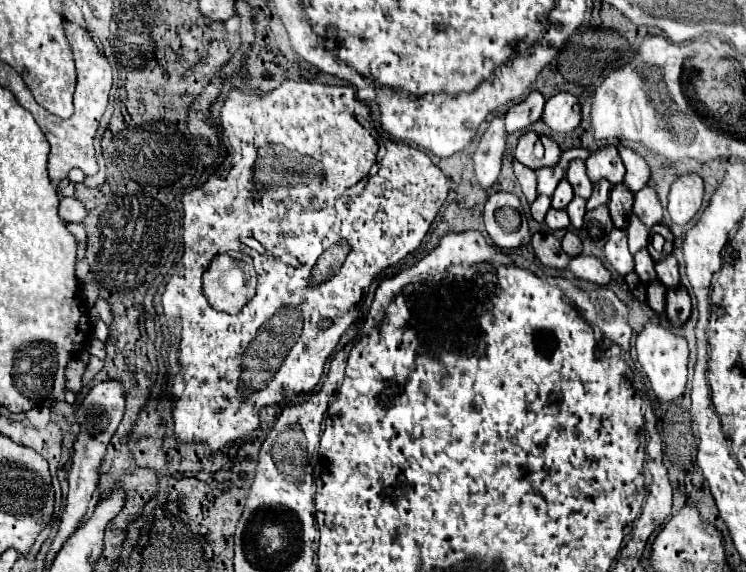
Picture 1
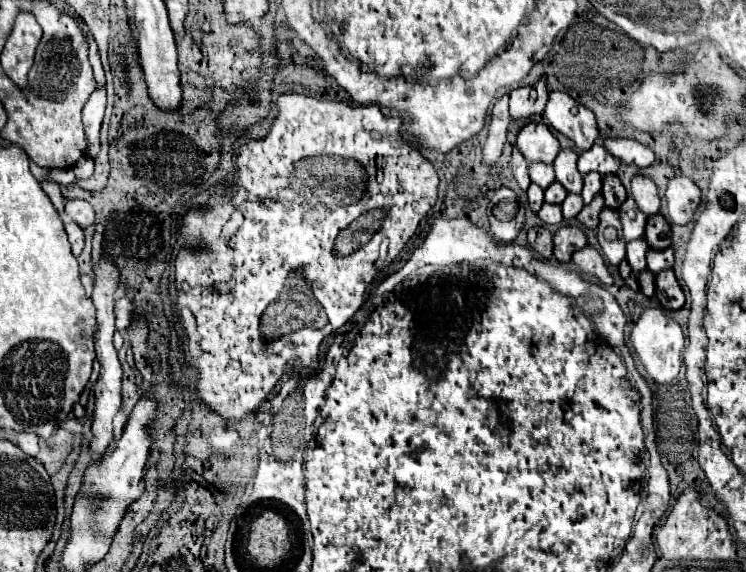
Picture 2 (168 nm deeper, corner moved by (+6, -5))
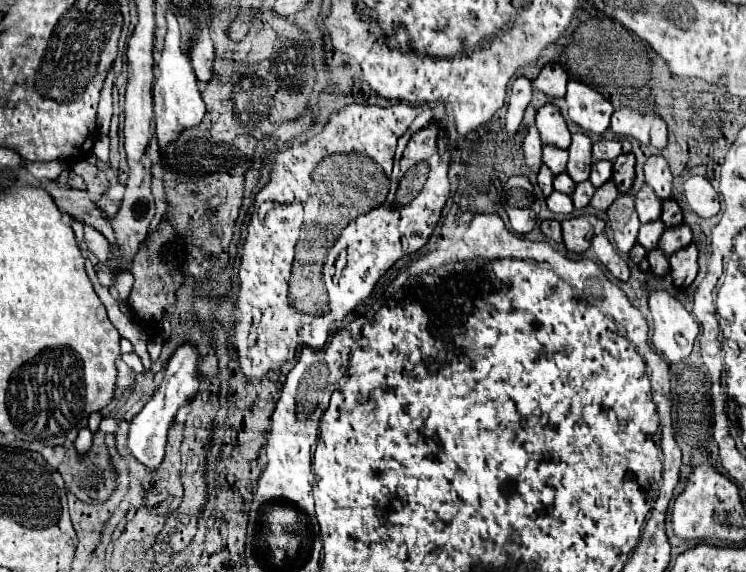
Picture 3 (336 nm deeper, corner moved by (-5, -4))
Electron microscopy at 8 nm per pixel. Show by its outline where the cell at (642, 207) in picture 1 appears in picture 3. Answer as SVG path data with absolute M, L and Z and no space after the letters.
M651 155L645 163L645 181L655 189L661 201L671 197L671 171L663 155Z

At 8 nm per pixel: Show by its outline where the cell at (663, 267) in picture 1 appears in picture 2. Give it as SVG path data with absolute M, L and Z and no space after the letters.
M648 250L648 270L652 274L658 274L662 270L668 270L672 268L674 264L674 256L672 256L672 250Z

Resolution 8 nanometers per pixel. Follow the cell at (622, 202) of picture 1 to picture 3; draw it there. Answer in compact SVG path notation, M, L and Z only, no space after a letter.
M627 153L621 155L615 163L613 163L613 175L611 181L617 185L619 193L627 193L633 185L635 179L635 155Z

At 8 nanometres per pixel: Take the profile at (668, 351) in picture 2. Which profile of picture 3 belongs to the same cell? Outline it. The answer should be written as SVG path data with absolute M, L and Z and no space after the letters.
M653 291L649 295L649 309L655 323L651 337L653 345L671 363L679 363L689 357L699 333L699 325L683 307L683 303L667 291Z

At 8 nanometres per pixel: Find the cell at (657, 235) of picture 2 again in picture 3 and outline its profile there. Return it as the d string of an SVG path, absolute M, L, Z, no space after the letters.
M675 199L663 201L663 215L661 215L661 219L663 219L663 223L667 227L675 227L675 225L683 223L683 213L681 213L681 207L677 205Z

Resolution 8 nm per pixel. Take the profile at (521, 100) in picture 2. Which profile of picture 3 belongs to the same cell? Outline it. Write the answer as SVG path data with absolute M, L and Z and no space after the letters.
M549 61L541 69L539 77L533 81L533 87L537 87L539 91L543 91L545 95L549 95L553 99L559 99L565 95L567 81L569 81L569 75L567 75L565 67L557 61Z

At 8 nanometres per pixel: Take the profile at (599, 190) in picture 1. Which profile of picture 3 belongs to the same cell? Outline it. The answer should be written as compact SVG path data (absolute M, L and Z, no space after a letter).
M595 161L593 167L591 167L589 181L591 181L595 187L603 185L605 181L609 181L609 177L611 177L611 165L613 165L613 163L609 163L609 161L599 161L599 163Z

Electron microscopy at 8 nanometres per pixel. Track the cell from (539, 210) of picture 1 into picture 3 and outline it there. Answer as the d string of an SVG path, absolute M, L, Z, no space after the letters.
M541 165L539 173L537 173L537 183L539 183L545 197L549 197L553 193L553 173L547 165Z

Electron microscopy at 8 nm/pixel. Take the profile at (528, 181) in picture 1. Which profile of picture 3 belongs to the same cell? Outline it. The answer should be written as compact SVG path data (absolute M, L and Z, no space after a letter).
M529 127L527 131L527 137L523 141L523 153L525 153L525 163L527 167L533 171L533 173L539 173L539 167L541 167L541 137L539 137L539 131L533 127Z

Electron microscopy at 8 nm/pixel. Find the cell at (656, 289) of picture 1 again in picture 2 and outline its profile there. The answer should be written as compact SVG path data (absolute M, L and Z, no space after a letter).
M644 270L644 272L640 274L638 282L640 282L642 294L644 294L646 298L652 298L652 296L654 296L654 274L648 272L648 270Z

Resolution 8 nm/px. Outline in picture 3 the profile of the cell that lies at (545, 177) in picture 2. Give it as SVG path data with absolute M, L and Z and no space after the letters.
M543 145L543 163L553 169L555 175L565 171L567 165L567 151L565 149L555 149L553 145Z

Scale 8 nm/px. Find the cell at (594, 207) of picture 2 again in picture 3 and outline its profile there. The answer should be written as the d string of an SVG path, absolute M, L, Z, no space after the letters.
M607 181L607 183L603 183L603 185L595 191L595 195L593 195L593 199L591 199L591 207L597 209L597 211L607 211L609 205L611 205L617 197L619 197L619 191L615 189L615 183L613 183L613 181Z

